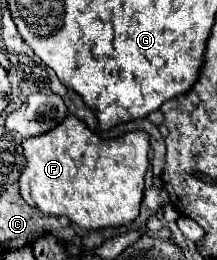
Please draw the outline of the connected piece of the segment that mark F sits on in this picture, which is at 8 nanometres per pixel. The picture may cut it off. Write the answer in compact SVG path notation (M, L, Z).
M70 115L64 119L56 129L24 139L22 143L24 157L26 157L26 167L18 179L20 183L20 195L24 201L46 213L46 215L64 215L72 223L76 223L82 229L106 229L106 227L120 227L128 225L138 217L140 211L140 201L144 193L144 175L148 171L148 133L144 131L132 131L116 139L100 139L94 131L86 127L84 121L78 117Z

